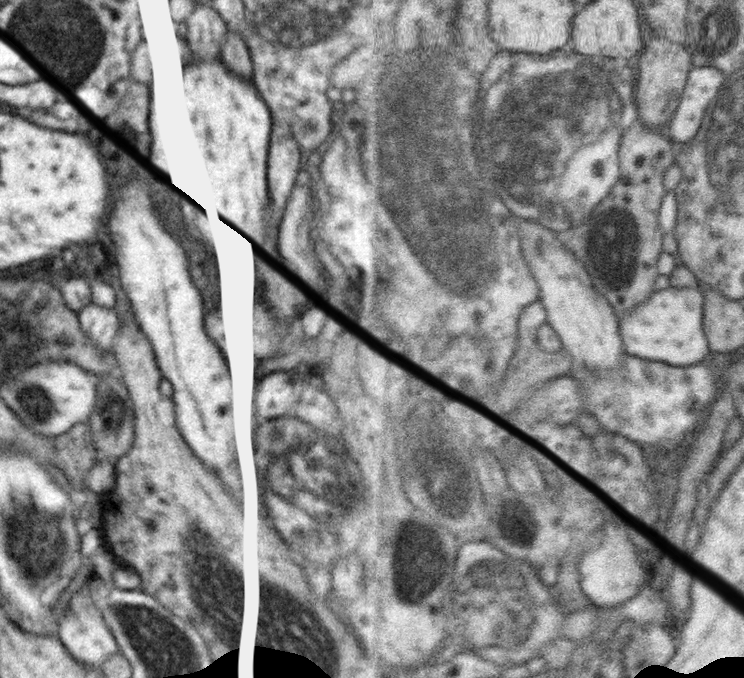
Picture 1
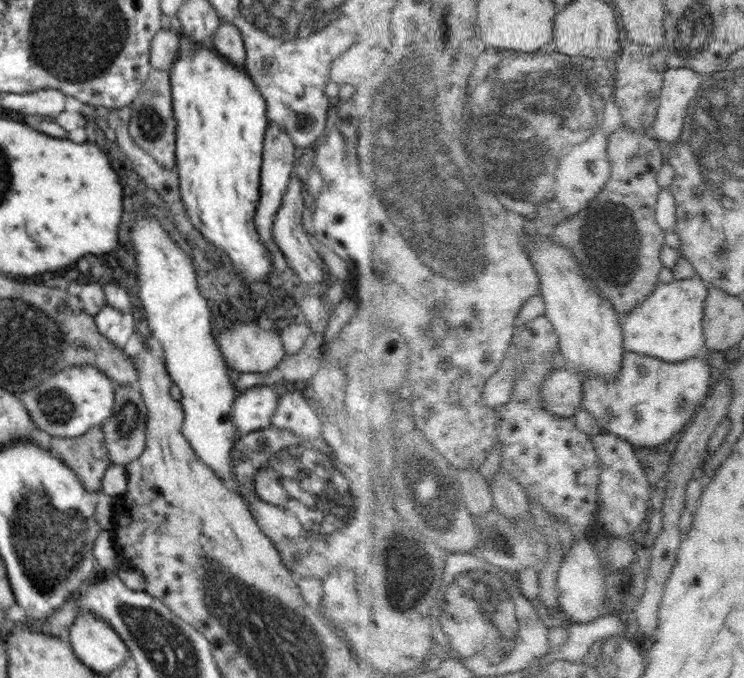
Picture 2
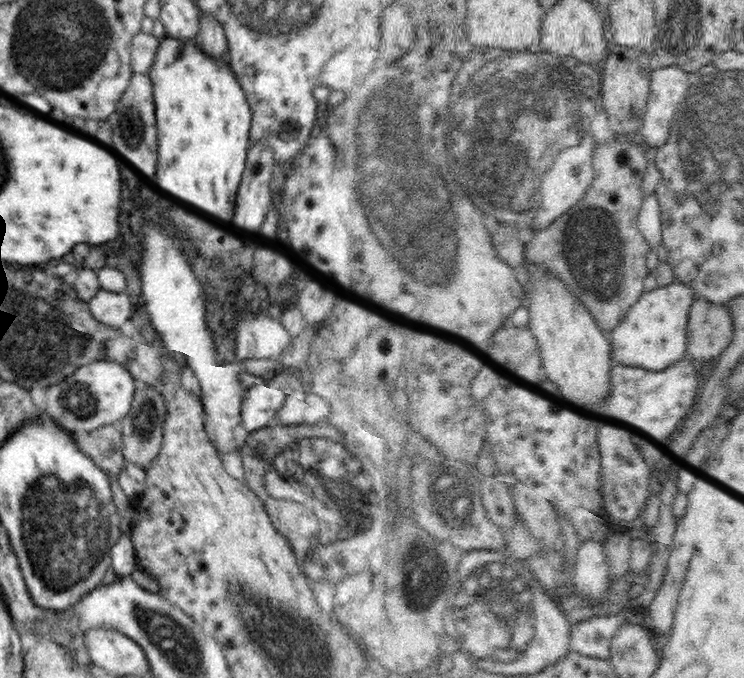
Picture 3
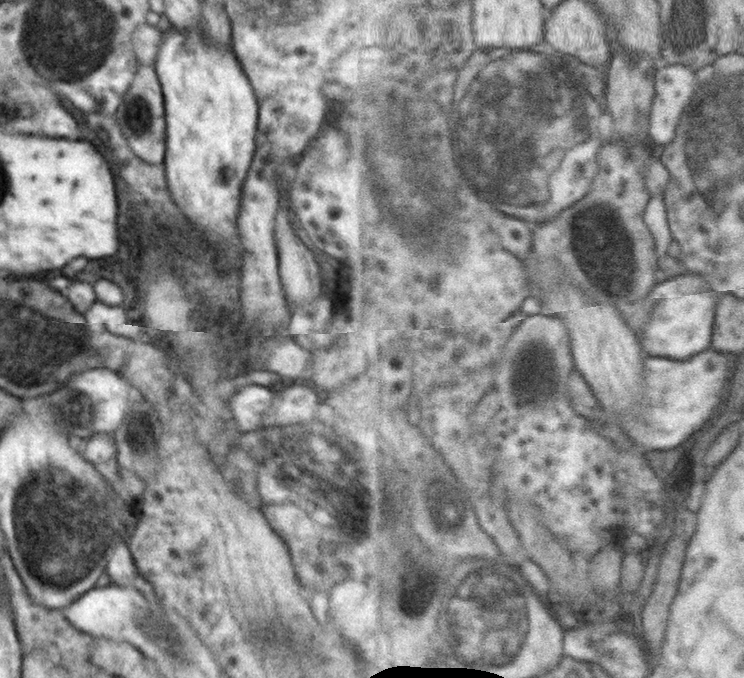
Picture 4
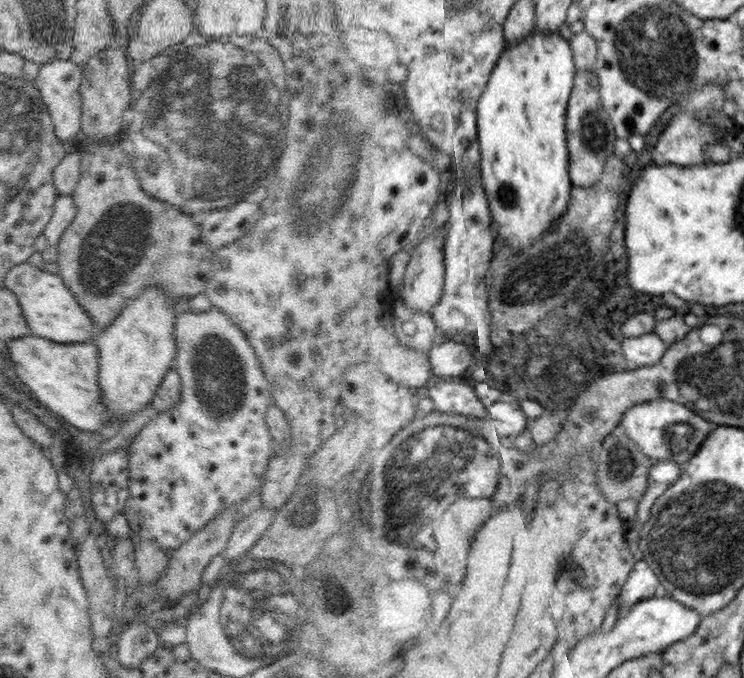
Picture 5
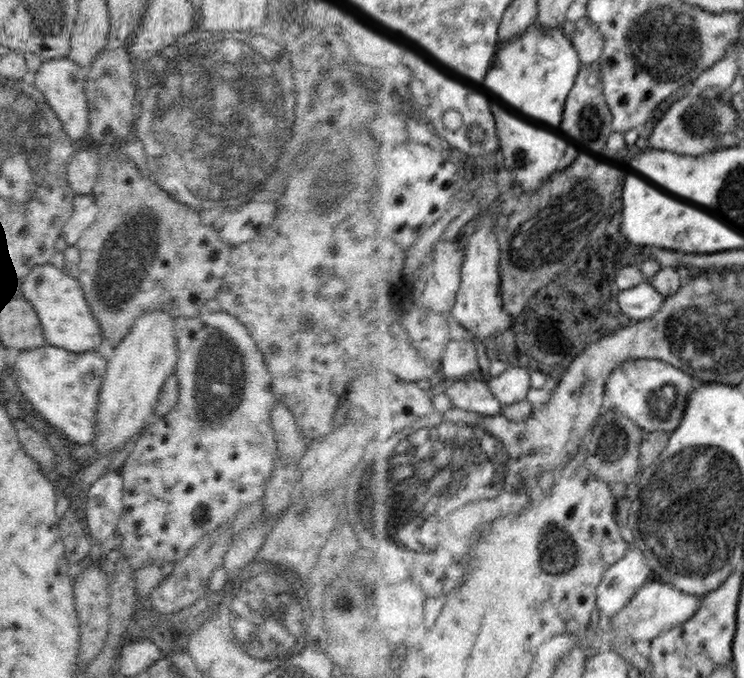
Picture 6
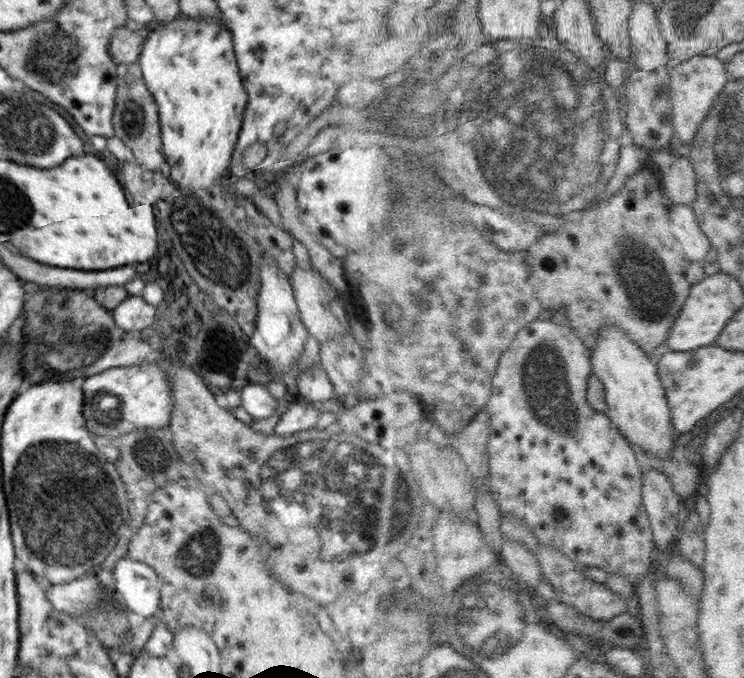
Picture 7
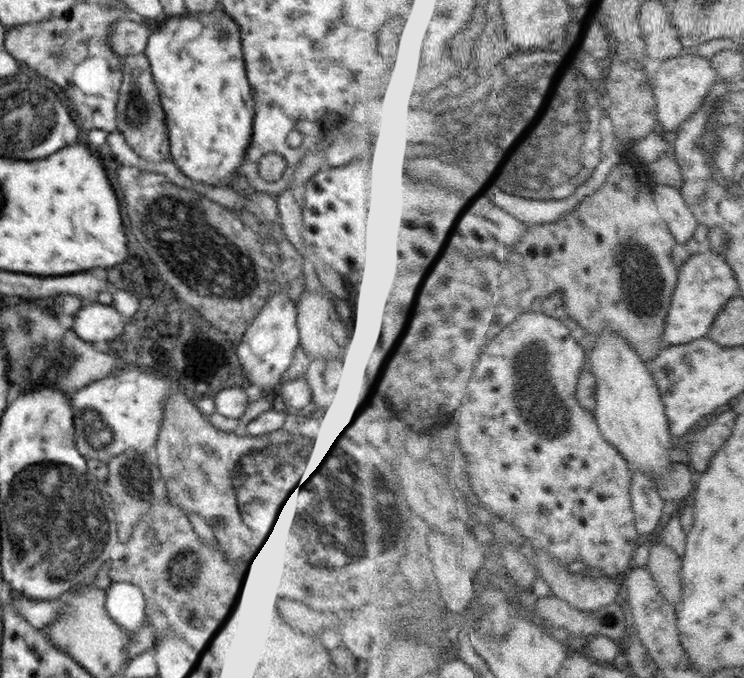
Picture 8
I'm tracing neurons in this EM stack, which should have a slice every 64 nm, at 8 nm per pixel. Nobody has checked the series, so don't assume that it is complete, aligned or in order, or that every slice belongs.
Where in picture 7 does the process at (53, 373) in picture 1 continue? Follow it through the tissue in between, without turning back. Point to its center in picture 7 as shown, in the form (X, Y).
(121, 399)

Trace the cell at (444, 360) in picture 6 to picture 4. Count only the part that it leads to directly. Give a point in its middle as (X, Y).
(285, 358)

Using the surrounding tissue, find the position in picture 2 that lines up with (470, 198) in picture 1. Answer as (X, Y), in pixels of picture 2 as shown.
(463, 193)

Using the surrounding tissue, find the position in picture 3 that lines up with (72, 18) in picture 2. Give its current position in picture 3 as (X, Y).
(56, 24)

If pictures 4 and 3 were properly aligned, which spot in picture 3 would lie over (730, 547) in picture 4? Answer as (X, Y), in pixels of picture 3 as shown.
(718, 530)

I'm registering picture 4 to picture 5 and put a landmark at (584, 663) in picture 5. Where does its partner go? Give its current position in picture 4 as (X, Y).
(182, 650)

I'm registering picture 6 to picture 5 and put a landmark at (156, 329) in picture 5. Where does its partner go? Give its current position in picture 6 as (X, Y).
(165, 333)

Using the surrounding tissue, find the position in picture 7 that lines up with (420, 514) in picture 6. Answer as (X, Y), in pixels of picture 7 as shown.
(345, 525)

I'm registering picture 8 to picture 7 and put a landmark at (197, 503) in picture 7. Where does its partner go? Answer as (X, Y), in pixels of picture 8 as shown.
(178, 515)

